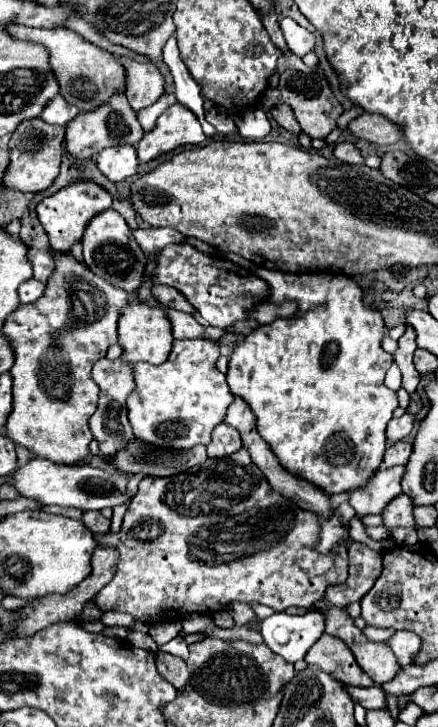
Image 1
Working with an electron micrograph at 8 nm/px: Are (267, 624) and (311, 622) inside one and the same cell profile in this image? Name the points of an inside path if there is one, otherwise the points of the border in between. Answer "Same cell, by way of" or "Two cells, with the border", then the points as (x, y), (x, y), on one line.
Same cell, by way of (284, 622)

